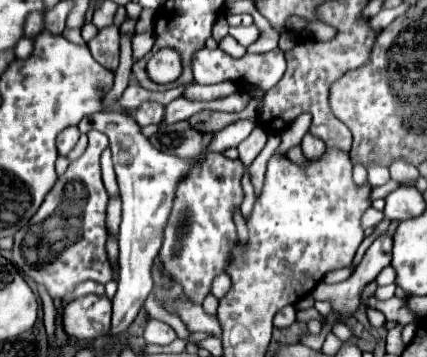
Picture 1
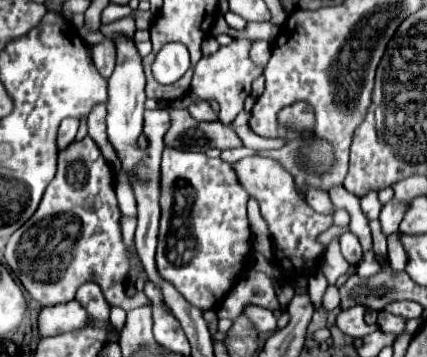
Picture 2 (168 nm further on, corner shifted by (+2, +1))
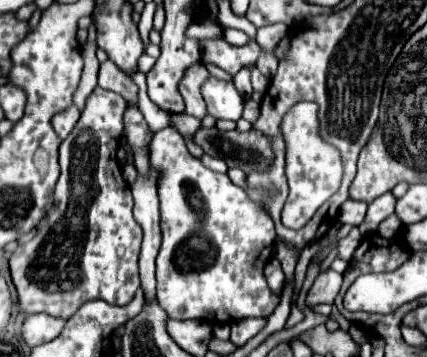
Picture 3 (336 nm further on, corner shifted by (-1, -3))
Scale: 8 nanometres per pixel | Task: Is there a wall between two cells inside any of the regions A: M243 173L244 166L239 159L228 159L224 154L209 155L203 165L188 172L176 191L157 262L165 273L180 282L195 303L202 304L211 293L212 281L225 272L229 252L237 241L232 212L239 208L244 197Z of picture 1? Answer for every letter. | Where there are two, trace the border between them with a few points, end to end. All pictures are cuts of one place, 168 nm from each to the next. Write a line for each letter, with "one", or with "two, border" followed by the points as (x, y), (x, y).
A: one

